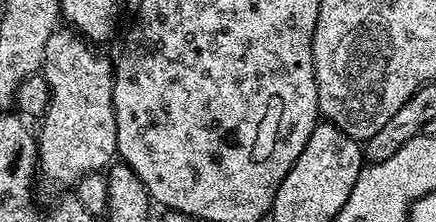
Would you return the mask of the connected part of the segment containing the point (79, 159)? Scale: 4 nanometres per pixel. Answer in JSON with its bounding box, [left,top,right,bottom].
[39,29,117,188]

